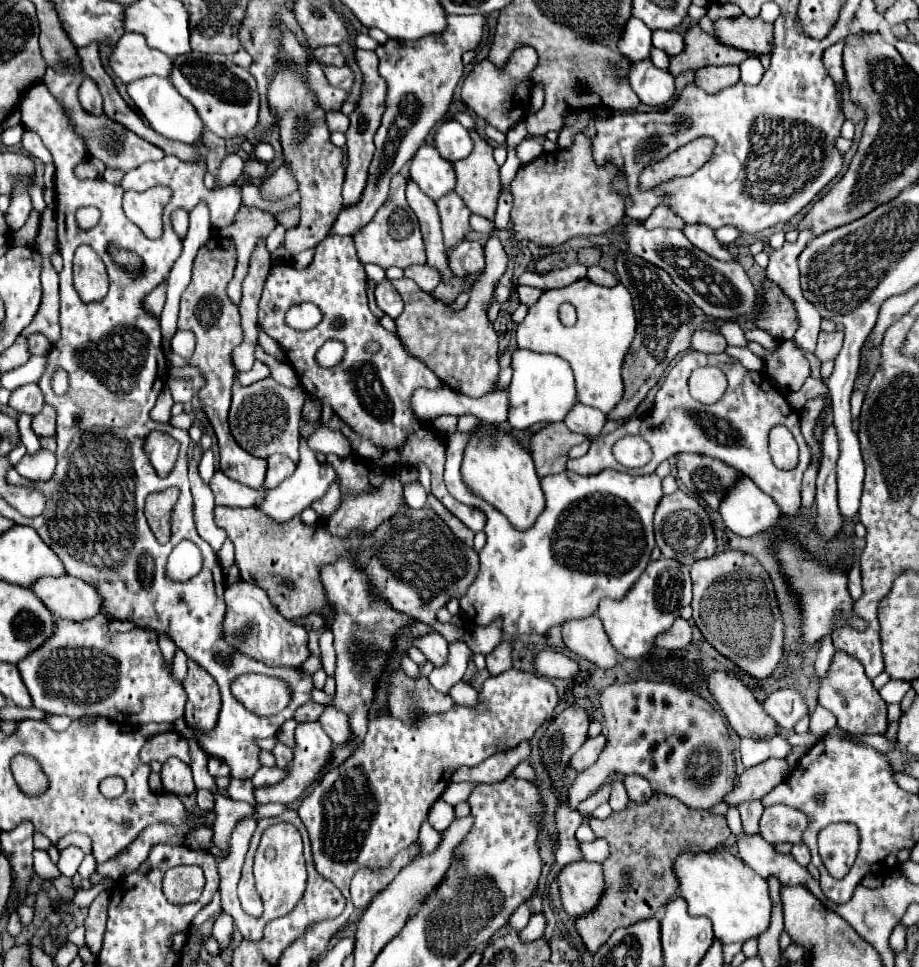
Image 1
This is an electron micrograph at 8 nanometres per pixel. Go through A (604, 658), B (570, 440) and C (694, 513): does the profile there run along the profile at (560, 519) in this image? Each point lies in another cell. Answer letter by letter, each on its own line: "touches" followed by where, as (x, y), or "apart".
A: touches (578, 618)
B: touches (553, 474)
C: touches (652, 520)

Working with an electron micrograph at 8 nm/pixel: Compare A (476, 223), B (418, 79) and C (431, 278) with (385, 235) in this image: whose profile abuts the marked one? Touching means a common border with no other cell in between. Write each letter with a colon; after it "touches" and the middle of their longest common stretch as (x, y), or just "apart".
A: apart
B: touches (380, 206)
C: touches (414, 264)

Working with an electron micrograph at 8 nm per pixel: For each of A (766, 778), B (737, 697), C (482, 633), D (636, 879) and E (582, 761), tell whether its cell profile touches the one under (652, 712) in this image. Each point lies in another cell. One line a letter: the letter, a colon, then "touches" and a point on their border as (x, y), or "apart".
A: touches (732, 788)
B: touches (722, 713)
C: apart
D: touches (681, 801)
E: touches (599, 753)

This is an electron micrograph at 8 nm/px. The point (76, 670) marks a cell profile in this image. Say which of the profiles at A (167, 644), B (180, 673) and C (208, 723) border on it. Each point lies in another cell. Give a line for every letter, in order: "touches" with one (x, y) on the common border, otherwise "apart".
A: touches (161, 651)
B: touches (173, 676)
C: touches (186, 698)

